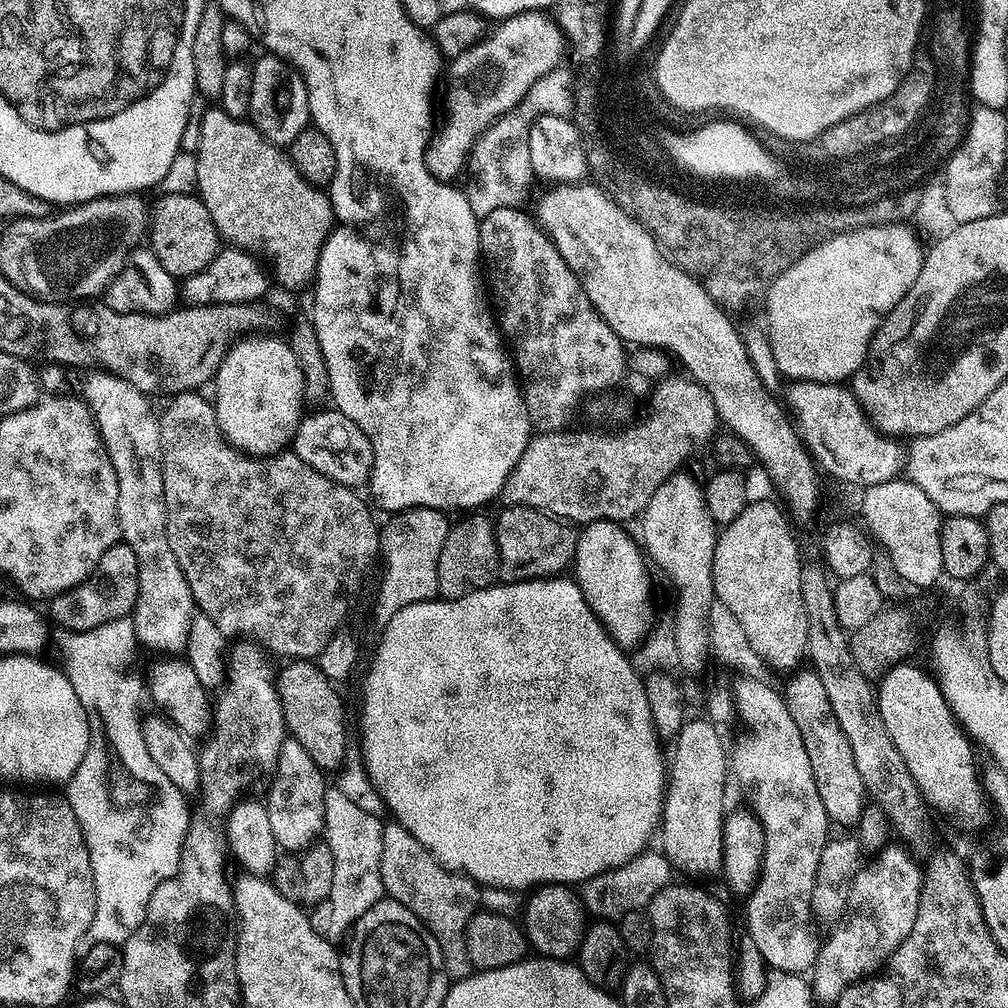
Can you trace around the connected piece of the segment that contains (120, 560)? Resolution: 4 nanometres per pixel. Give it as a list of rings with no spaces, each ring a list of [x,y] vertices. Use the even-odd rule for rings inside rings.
[[[123,542],[110,546],[102,558],[98,558],[98,566],[83,580],[78,586],[66,590],[62,594],[53,596],[50,601],[52,607],[52,616],[55,622],[61,628],[68,628],[71,632],[81,632],[82,630],[94,630],[94,626],[102,626],[106,622],[114,622],[123,616],[131,617],[133,608],[136,607],[136,600],[140,596],[140,587],[138,586],[138,558],[134,550],[128,544]]]

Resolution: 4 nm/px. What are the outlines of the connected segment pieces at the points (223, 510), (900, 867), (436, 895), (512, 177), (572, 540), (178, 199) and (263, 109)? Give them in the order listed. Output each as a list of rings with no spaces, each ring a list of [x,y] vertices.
[[[199,391],[195,392],[178,392],[171,397],[172,400],[164,408],[164,413],[159,413],[158,419],[160,421],[160,469],[162,470],[162,490],[164,491],[164,505],[166,506],[166,538],[170,538],[170,550],[174,550],[174,558],[178,558],[178,566],[182,566],[182,574],[186,578],[186,586],[190,586],[190,594],[192,600],[196,604],[197,609],[206,618],[214,622],[221,630],[226,638],[246,638],[250,637],[262,645],[269,653],[275,654],[277,652],[280,656],[288,656],[284,658],[291,658],[292,660],[312,660],[320,655],[320,651],[326,646],[326,642],[330,642],[343,628],[344,619],[348,616],[348,611],[352,608],[352,603],[356,600],[356,595],[364,588],[364,579],[368,576],[368,571],[372,568],[372,563],[377,563],[380,553],[380,531],[378,523],[372,517],[370,509],[364,505],[364,500],[360,497],[359,491],[342,486],[338,482],[334,482],[330,478],[326,478],[322,474],[318,474],[318,470],[314,470],[310,466],[306,466],[306,462],[302,462],[302,458],[298,458],[295,452],[285,450],[283,452],[276,452],[272,456],[250,456],[246,452],[241,452],[239,448],[235,448],[228,439],[222,434],[222,430],[218,426],[218,418],[216,417],[216,409],[213,401],[208,400]]]
[[[885,846],[871,857],[872,860],[861,867],[860,873],[854,878],[854,886],[850,886],[850,898],[846,902],[846,910],[835,921],[832,933],[823,937],[820,953],[816,964],[810,969],[812,993],[817,1001],[834,1002],[837,998],[866,976],[879,973],[880,968],[891,961],[893,954],[902,946],[906,934],[914,930],[914,918],[918,918],[918,902],[924,886],[924,872],[916,865],[916,860],[904,848]]]
[[[395,822],[385,823],[382,827],[380,873],[385,893],[391,899],[397,900],[402,906],[410,909],[428,927],[430,934],[434,934],[434,938],[438,942],[438,950],[442,950],[442,962],[449,981],[465,980],[471,976],[474,965],[470,958],[470,950],[466,948],[466,932],[472,915],[481,907],[481,885],[471,880],[469,876],[465,876],[463,872],[452,872],[446,866],[439,864],[430,854],[430,850],[426,850],[426,846],[422,846],[422,842],[418,842],[418,838],[414,838],[414,834],[410,834],[410,830],[406,830]]]
[[[557,70],[548,76],[543,76],[538,83],[523,98],[523,102],[510,109],[506,114],[497,119],[491,126],[480,135],[478,142],[472,147],[466,165],[466,177],[468,186],[464,188],[467,201],[477,219],[483,219],[486,214],[493,210],[519,207],[526,194],[528,186],[534,181],[534,173],[530,166],[529,132],[532,122],[540,116],[568,116],[573,111],[573,89],[568,82],[568,76],[564,70]]]
[[[513,504],[505,507],[500,517],[495,517],[496,545],[500,555],[498,576],[501,581],[539,580],[556,578],[564,567],[576,559],[577,529],[571,523],[539,512],[537,508],[527,508]]]
[[[170,193],[159,199],[150,216],[150,247],[158,262],[162,262],[169,274],[177,278],[206,270],[222,247],[222,237],[214,226],[214,218],[210,218],[210,210],[206,210],[196,194]]]
[[[264,54],[260,61],[252,64],[252,73],[254,74],[254,90],[250,90],[250,120],[255,124],[257,130],[271,144],[281,146],[291,145],[294,138],[298,138],[300,131],[309,127],[310,117],[308,114],[308,91],[304,85],[304,79],[300,76],[300,71],[293,68],[287,60],[280,56]]]

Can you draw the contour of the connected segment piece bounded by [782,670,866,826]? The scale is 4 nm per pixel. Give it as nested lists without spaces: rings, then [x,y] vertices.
[[[815,670],[800,671],[793,671],[789,675],[793,676],[789,678],[788,685],[782,688],[782,695],[806,745],[810,770],[814,770],[814,786],[818,786],[818,798],[822,798],[822,806],[826,806],[826,814],[833,825],[855,826],[866,807],[866,793],[854,762],[854,750],[850,750],[850,742],[846,742],[842,726],[838,726],[838,718],[834,718],[822,678],[818,678]]]

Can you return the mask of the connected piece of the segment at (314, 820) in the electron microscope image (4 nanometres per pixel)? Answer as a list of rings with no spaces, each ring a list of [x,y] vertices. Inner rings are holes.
[[[285,738],[282,750],[278,750],[278,762],[274,765],[272,785],[268,788],[266,803],[270,814],[270,827],[274,829],[277,845],[285,853],[299,854],[321,839],[324,831],[324,807],[326,806],[325,773],[310,758],[302,742]]]

